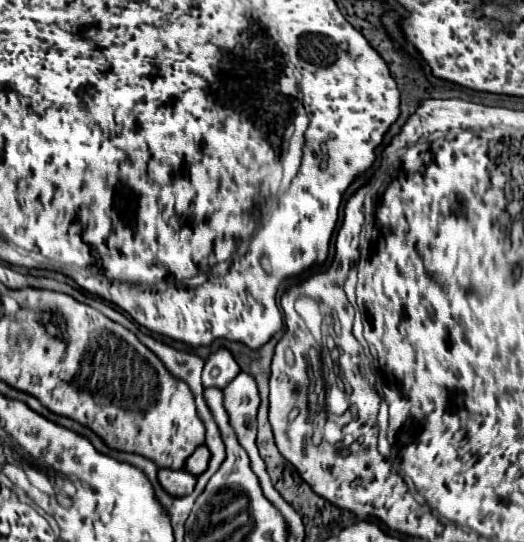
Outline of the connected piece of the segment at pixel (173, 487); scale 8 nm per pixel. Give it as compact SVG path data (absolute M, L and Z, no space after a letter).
M159 469L157 477L159 477L159 483L163 485L163 489L167 489L167 493L175 495L175 497L185 497L187 493L191 493L191 489L195 487L195 481L197 481L197 477L193 477L185 469L179 469L179 471Z

